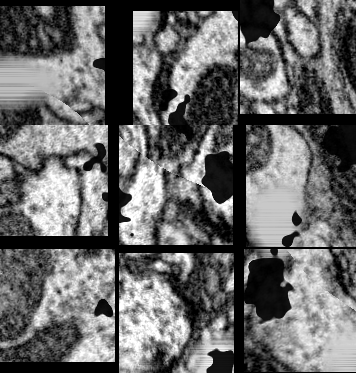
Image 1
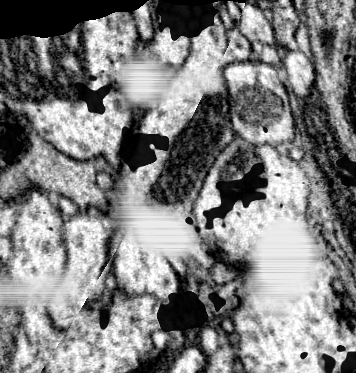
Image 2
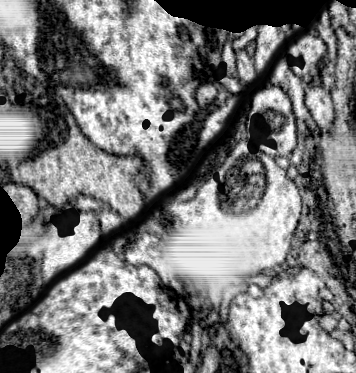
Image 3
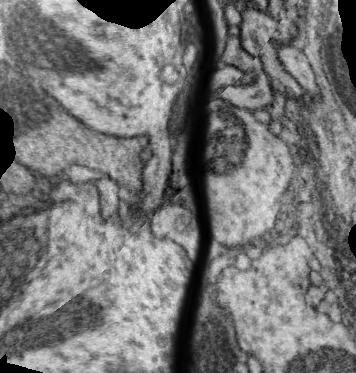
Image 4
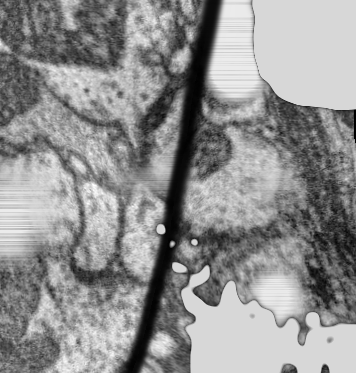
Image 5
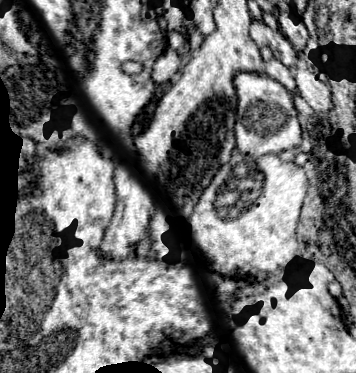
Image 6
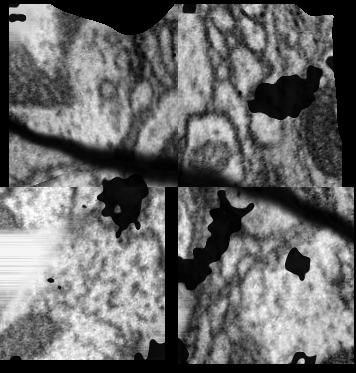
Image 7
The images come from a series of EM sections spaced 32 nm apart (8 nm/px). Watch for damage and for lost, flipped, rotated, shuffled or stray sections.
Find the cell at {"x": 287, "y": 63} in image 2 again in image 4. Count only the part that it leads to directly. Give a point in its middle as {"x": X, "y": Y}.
{"x": 297, "y": 66}

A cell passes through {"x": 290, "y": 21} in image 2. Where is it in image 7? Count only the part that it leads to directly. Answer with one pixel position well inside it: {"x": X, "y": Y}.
{"x": 254, "y": 35}

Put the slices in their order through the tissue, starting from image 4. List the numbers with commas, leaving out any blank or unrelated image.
4, 3, 7, 1, 6, 5, 2

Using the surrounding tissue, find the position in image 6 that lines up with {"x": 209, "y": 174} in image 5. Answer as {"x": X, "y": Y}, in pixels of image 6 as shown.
{"x": 239, "y": 215}

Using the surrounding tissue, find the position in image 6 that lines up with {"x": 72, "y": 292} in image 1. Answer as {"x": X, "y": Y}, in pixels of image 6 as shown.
{"x": 84, "y": 294}

